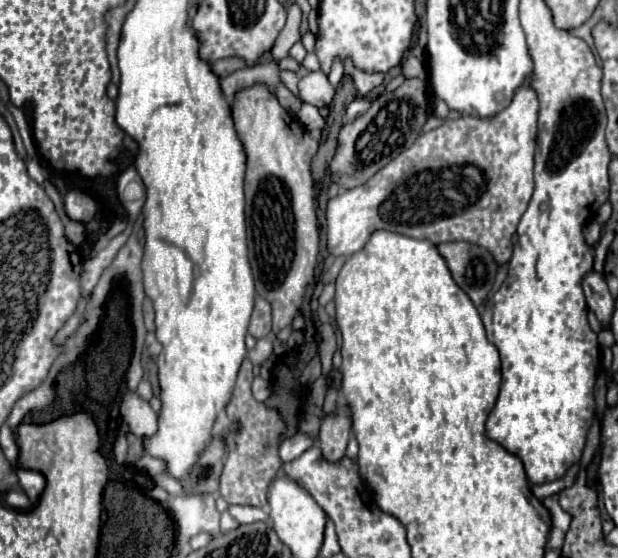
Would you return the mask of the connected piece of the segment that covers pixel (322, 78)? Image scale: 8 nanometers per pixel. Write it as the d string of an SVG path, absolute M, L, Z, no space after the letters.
M310 72L298 82L298 98L306 104L312 104L316 108L330 106L334 98L334 88L328 82L328 76L324 72Z

